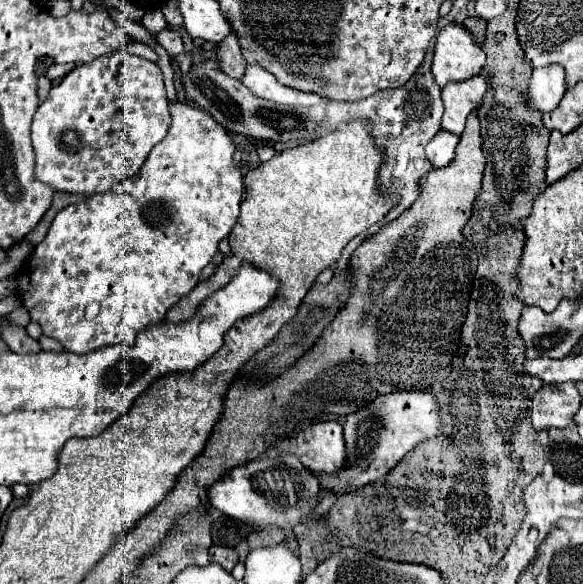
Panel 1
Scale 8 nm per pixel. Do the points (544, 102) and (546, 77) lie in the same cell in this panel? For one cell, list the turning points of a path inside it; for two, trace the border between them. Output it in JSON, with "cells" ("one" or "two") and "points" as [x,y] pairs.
{"cells":"one","points":[[545,91]]}

